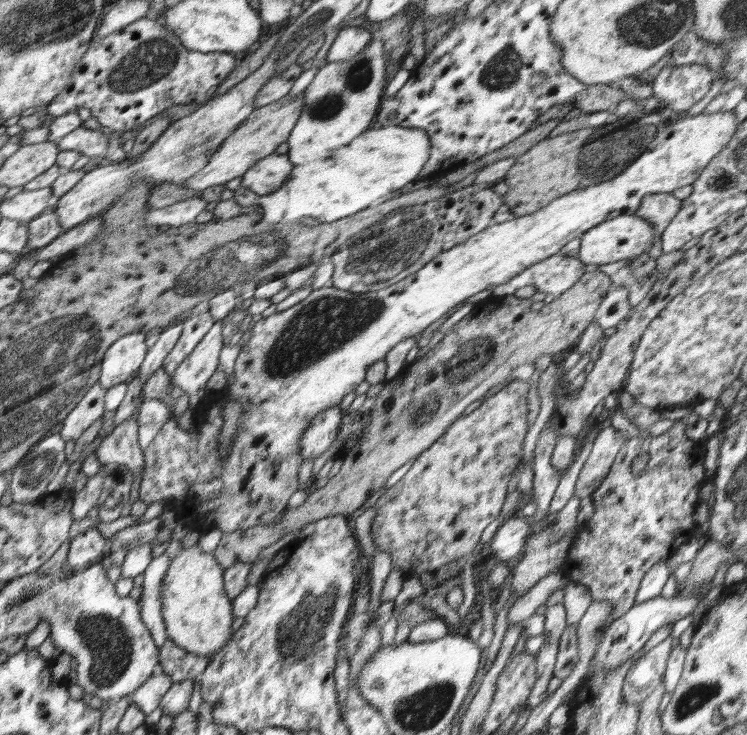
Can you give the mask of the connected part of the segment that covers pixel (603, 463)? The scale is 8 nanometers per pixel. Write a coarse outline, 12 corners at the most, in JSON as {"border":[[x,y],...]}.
{"border":[[600,428],[573,496],[591,495],[610,470],[625,439]]}

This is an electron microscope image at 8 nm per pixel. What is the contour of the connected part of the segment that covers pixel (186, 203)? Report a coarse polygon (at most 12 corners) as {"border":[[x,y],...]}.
{"border":[[196,195],[161,209],[150,208],[144,226],[187,226],[210,201]]}

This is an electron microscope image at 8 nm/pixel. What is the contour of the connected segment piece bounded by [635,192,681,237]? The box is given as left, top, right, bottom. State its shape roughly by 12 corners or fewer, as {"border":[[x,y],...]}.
{"border":[[672,192],[643,198],[635,215],[661,237],[680,210]]}

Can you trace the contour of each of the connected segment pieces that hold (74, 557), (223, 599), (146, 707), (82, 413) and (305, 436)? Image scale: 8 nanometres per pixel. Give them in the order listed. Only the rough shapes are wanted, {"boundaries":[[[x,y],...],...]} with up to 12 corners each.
{"boundaries":[[[97,528],[71,539],[67,564],[76,572],[102,560]],[[198,544],[160,588],[167,639],[208,660],[233,636],[224,570]],[[157,671],[130,696],[149,715],[173,684]],[[94,384],[57,433],[76,441],[102,417],[107,388]],[[343,411],[318,413],[299,438],[302,458],[317,458],[337,437]]]}

